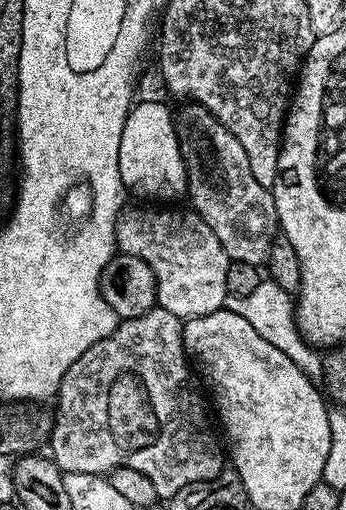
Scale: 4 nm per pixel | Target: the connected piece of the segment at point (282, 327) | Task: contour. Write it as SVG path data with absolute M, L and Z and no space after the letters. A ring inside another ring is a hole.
M263 278L259 282L259 286L255 286L255 290L251 290L251 294L226 296L224 308L229 312L239 314L239 318L244 318L265 341L271 342L271 346L275 346L275 350L283 350L283 354L287 354L287 358L291 358L291 362L295 362L295 366L299 366L308 376L320 377L322 353L313 345L308 344L297 331L295 300L291 293L283 290L283 286L275 286L273 280Z

